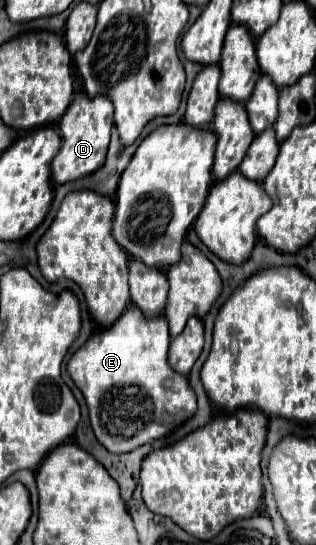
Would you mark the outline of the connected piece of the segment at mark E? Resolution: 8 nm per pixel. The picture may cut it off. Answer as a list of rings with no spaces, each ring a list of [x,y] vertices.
[[[130,305],[116,319],[114,325],[94,333],[70,359],[68,373],[74,379],[74,383],[82,389],[82,393],[86,397],[94,435],[98,437],[98,441],[108,451],[112,451],[112,453],[132,451],[138,445],[144,445],[148,441],[154,441],[154,439],[166,435],[176,425],[184,423],[188,417],[194,415],[196,395],[188,385],[188,377],[176,373],[168,365],[168,359],[166,359],[168,347],[170,347],[168,321],[164,317],[144,319],[140,309]]]

